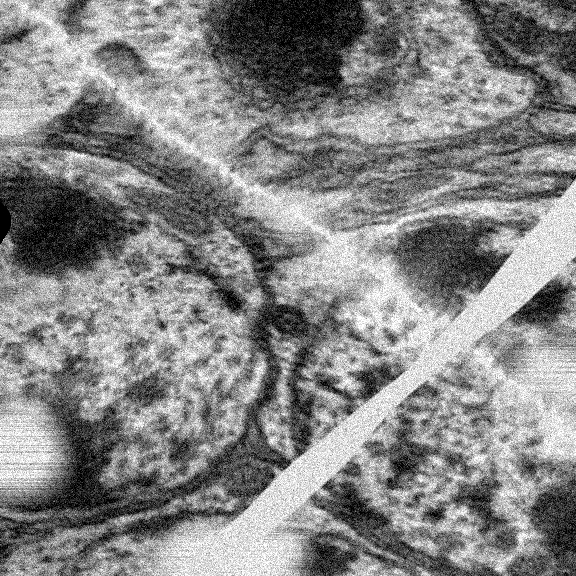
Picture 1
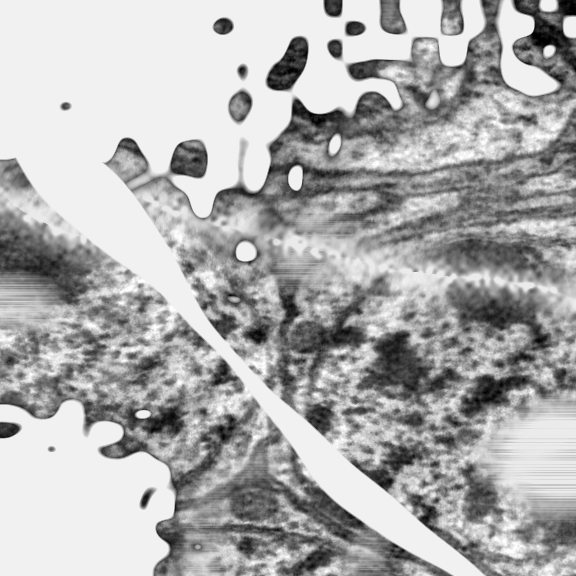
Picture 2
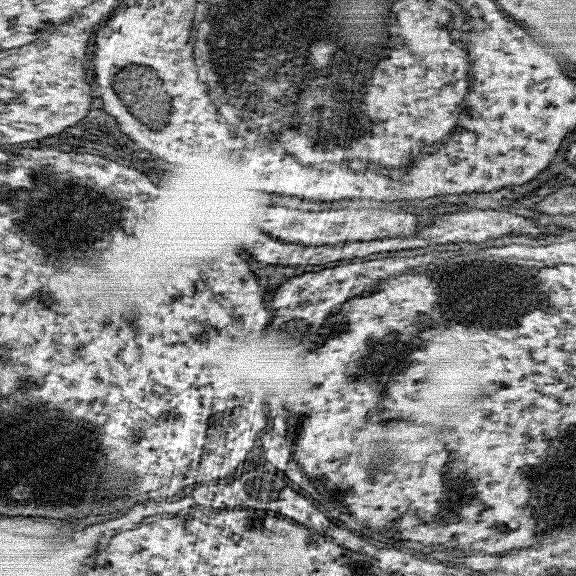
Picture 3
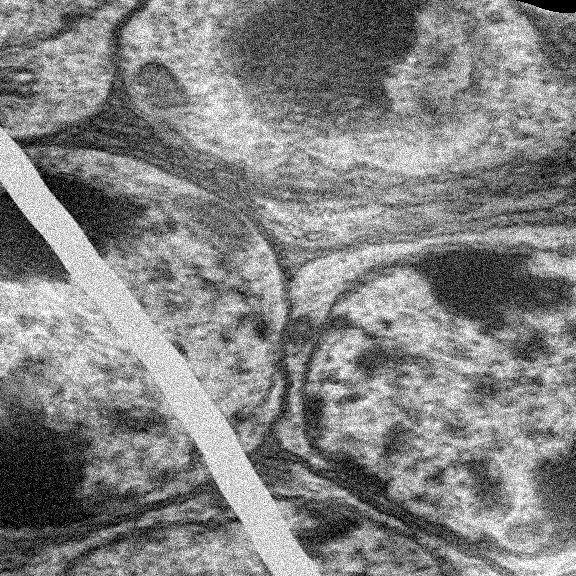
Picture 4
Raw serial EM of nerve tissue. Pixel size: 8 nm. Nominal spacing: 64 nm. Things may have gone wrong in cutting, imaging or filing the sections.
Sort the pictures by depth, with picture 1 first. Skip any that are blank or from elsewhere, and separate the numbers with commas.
1, 4, 2, 3

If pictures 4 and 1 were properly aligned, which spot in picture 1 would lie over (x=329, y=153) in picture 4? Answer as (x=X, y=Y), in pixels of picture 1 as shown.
(x=294, y=139)

